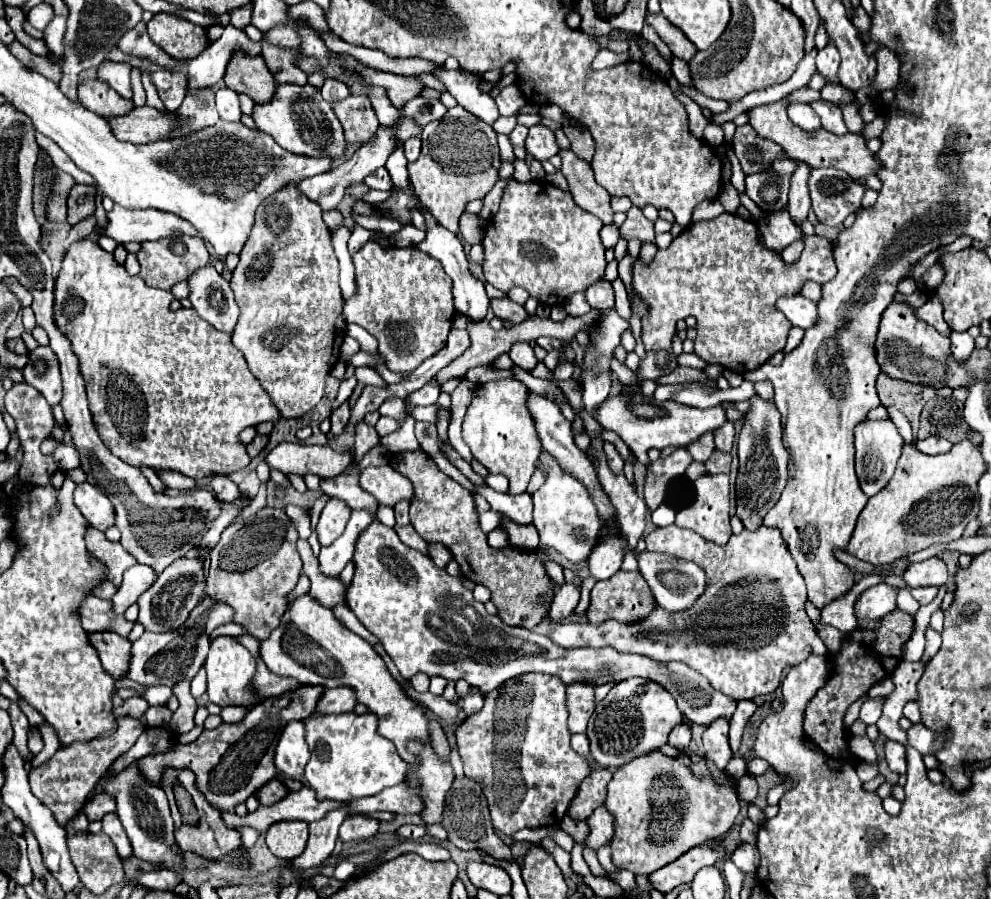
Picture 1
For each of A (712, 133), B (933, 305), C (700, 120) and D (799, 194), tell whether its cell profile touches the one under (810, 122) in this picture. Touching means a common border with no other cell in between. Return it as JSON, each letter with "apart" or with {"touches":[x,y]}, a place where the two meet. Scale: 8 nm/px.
{"A":"apart","B":"apart","C":"apart","D":"apart"}

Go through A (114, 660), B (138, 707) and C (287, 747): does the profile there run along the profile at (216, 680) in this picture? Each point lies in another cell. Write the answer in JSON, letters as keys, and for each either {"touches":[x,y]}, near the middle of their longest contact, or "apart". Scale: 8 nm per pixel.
{"A":"apart","B":"apart","C":"apart"}

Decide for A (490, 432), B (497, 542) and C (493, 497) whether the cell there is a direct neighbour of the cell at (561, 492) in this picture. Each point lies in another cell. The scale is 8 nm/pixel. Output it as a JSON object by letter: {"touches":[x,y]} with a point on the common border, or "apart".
{"A":{"touches":[538,457]},"B":"apart","C":{"touches":[532,509]}}

